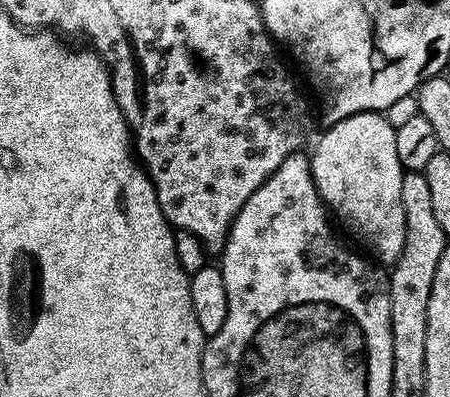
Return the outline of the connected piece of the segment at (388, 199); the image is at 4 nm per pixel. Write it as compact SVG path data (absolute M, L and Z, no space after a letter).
M371 112L353 114L334 126L326 126L323 131L322 139L314 146L314 154L309 155L310 171L318 189L318 195L325 202L327 211L335 219L338 217L375 254L373 257L379 263L393 264L404 248L406 231L404 200L400 200L400 184L404 171L400 164L400 156L396 156L394 127L381 113Z

